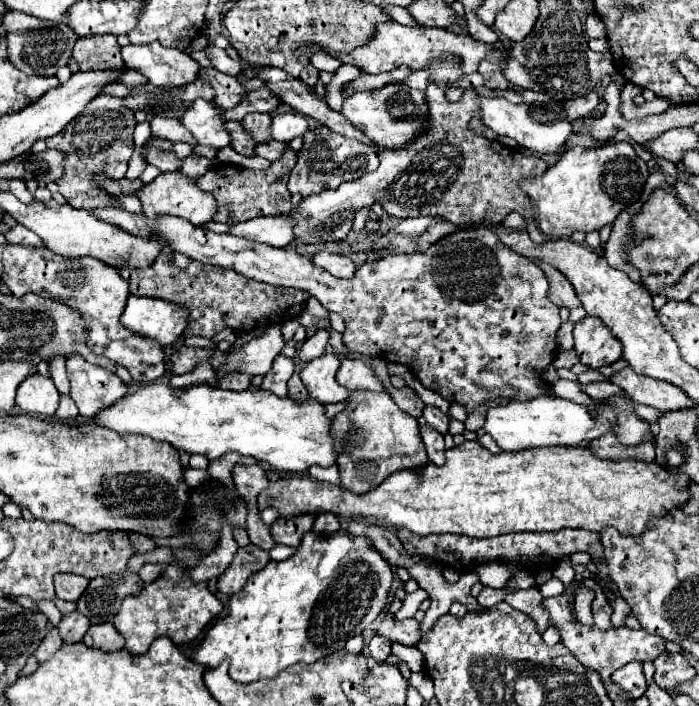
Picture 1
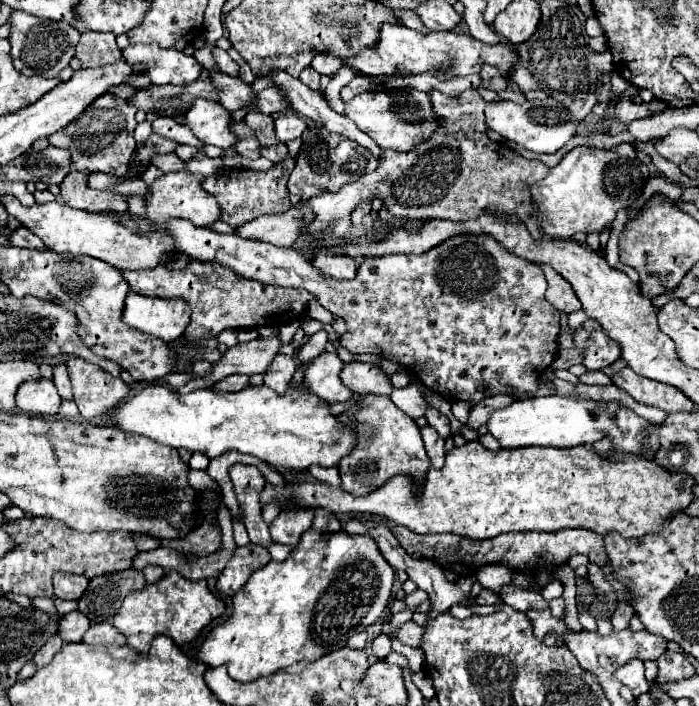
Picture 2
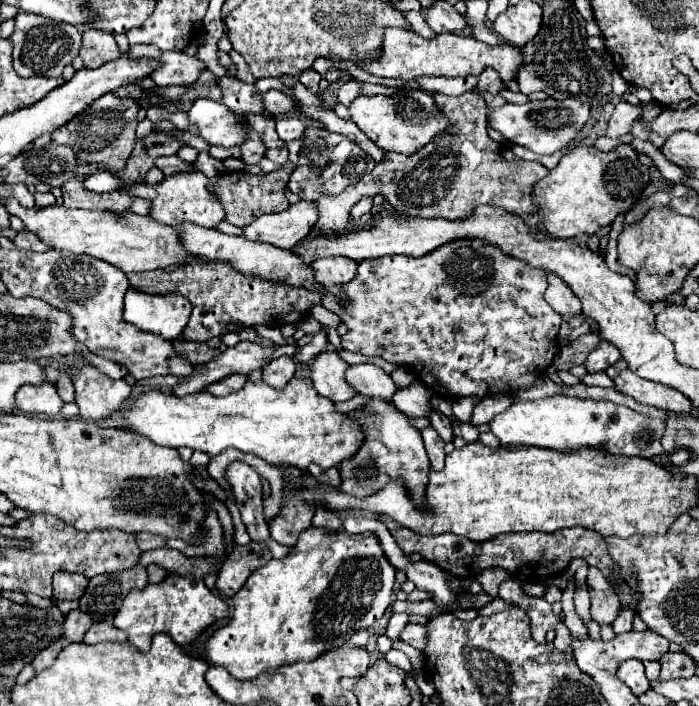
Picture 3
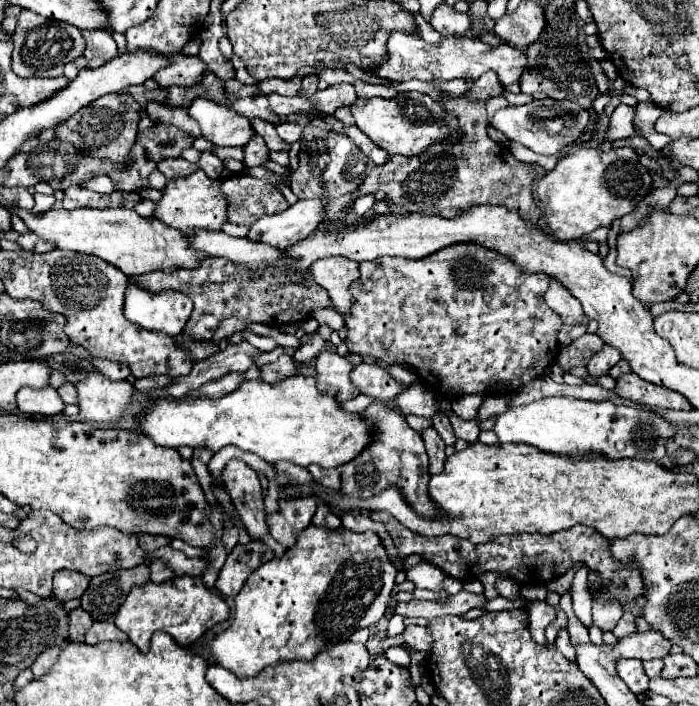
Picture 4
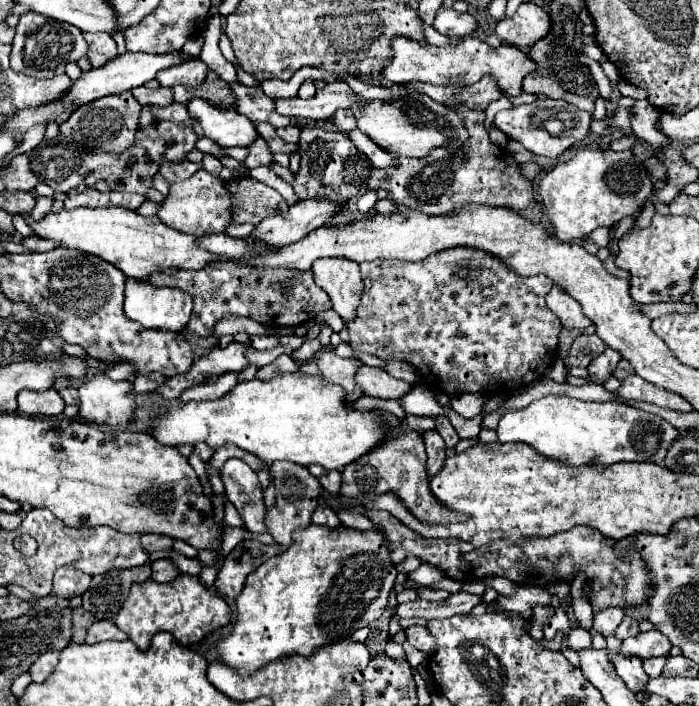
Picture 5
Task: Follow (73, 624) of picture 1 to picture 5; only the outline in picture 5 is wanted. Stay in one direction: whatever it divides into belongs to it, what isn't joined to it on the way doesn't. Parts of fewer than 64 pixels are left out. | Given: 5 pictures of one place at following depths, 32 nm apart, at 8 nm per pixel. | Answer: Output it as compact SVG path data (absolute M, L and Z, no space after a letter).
M74 608L74 618L72 618L74 626L72 626L72 642L76 644L84 644L84 638L86 638L86 632L88 628L92 626L94 622L94 616L90 612L86 612L84 608Z

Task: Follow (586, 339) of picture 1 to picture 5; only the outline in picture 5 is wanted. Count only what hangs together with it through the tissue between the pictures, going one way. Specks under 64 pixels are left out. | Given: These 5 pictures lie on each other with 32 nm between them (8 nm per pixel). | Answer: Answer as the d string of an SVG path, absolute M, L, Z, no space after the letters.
M606 348L600 356L596 356L590 366L588 366L588 374L590 374L590 382L594 384L604 384L612 372L616 370L616 364L620 362L620 354L614 352L612 348Z

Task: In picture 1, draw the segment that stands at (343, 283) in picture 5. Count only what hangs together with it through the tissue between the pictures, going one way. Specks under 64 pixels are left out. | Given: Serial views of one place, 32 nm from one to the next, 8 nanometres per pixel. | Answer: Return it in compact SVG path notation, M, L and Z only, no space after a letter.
M318 252L318 254L314 254L312 262L314 262L316 266L320 266L322 270L330 272L330 274L336 276L336 278L352 278L354 272L356 272L354 262L352 262L348 256L342 256L342 254Z

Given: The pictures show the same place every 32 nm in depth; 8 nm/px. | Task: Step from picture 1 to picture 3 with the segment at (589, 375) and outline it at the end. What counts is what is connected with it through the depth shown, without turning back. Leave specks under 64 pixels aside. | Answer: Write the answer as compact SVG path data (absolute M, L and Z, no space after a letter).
M587 373L581 381L586 385L590 386L601 386L604 388L609 388L614 386L614 381L605 373Z

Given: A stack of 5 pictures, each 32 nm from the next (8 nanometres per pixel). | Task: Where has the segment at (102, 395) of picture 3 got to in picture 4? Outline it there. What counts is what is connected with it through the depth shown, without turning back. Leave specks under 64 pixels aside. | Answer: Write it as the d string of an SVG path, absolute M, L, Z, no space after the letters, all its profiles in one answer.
M100 372L84 374L84 380L76 384L80 418L90 422L116 424L124 418L134 386L130 382L112 382Z

